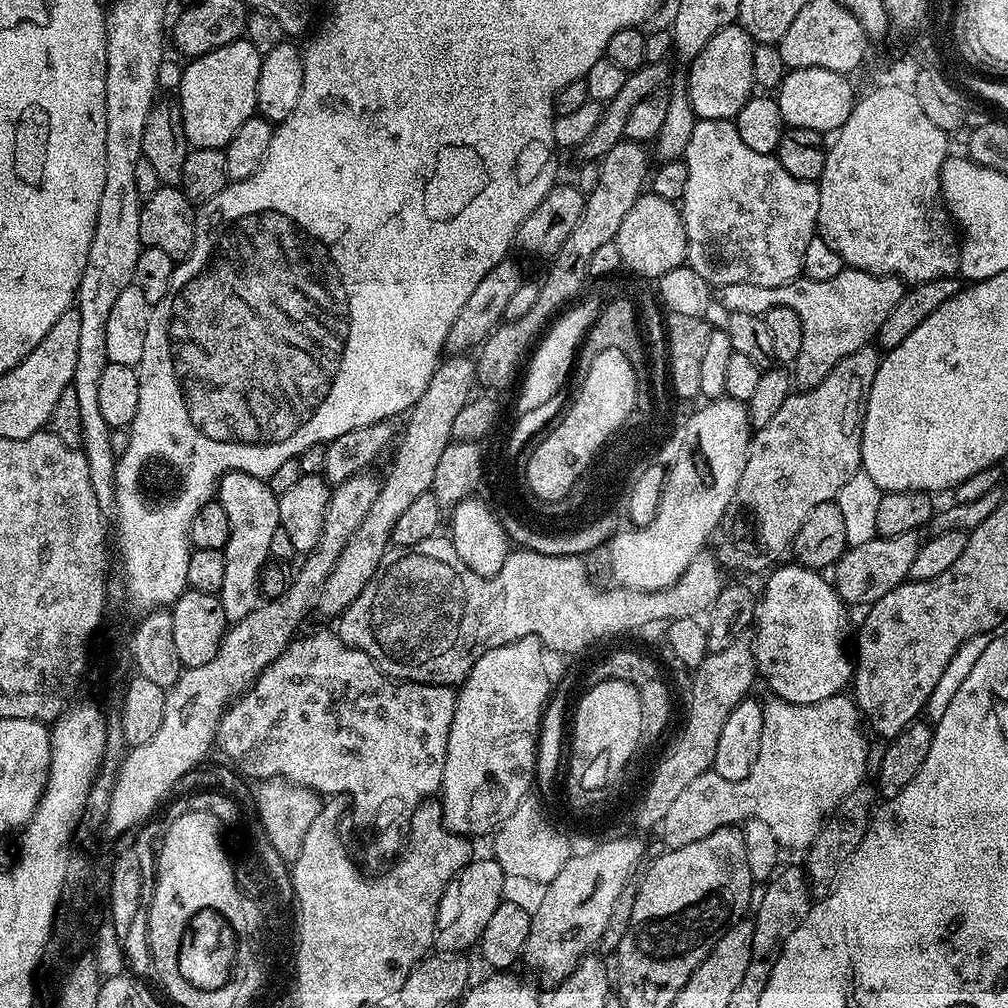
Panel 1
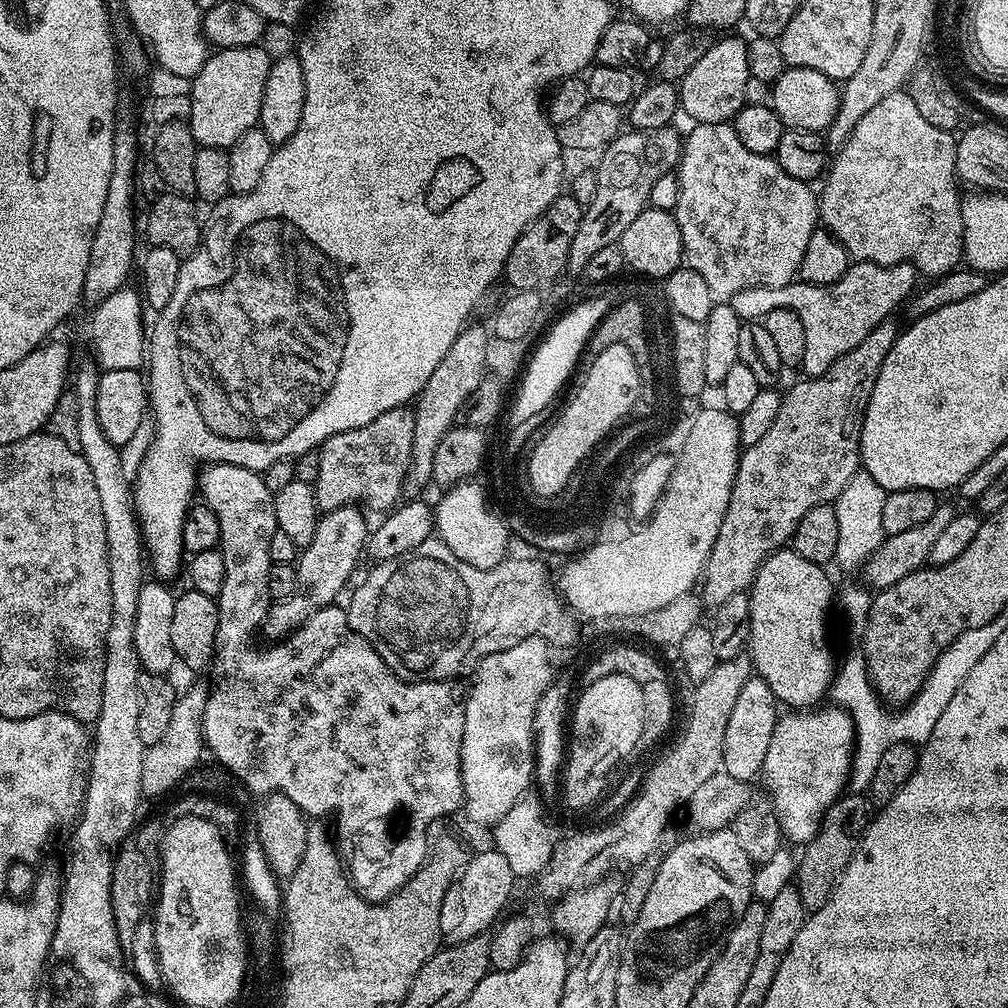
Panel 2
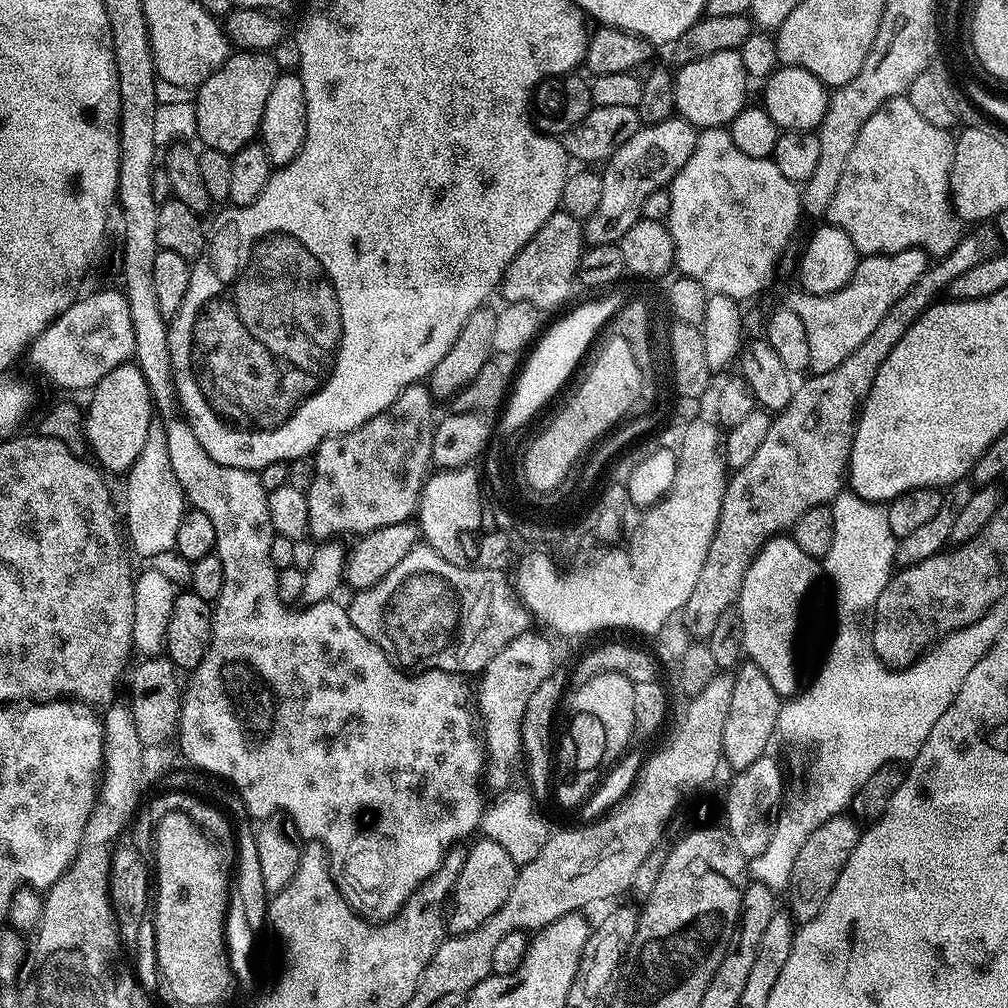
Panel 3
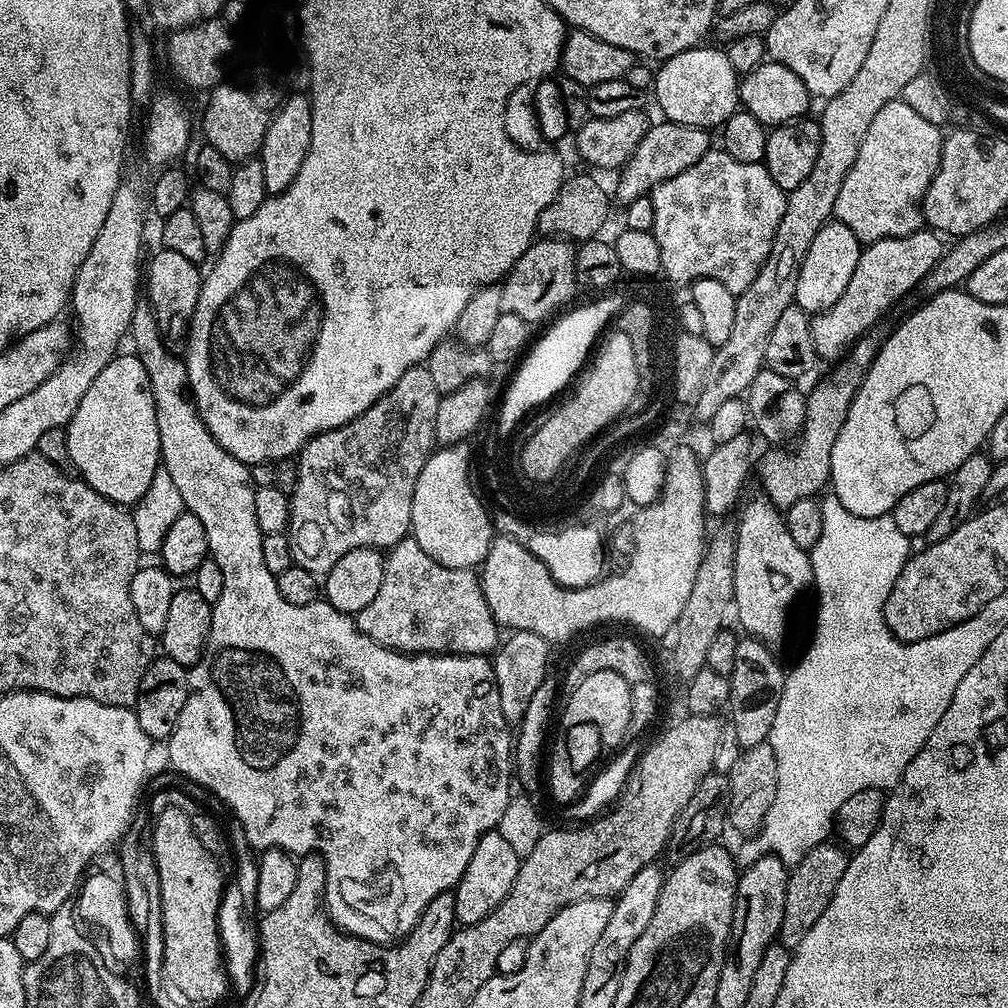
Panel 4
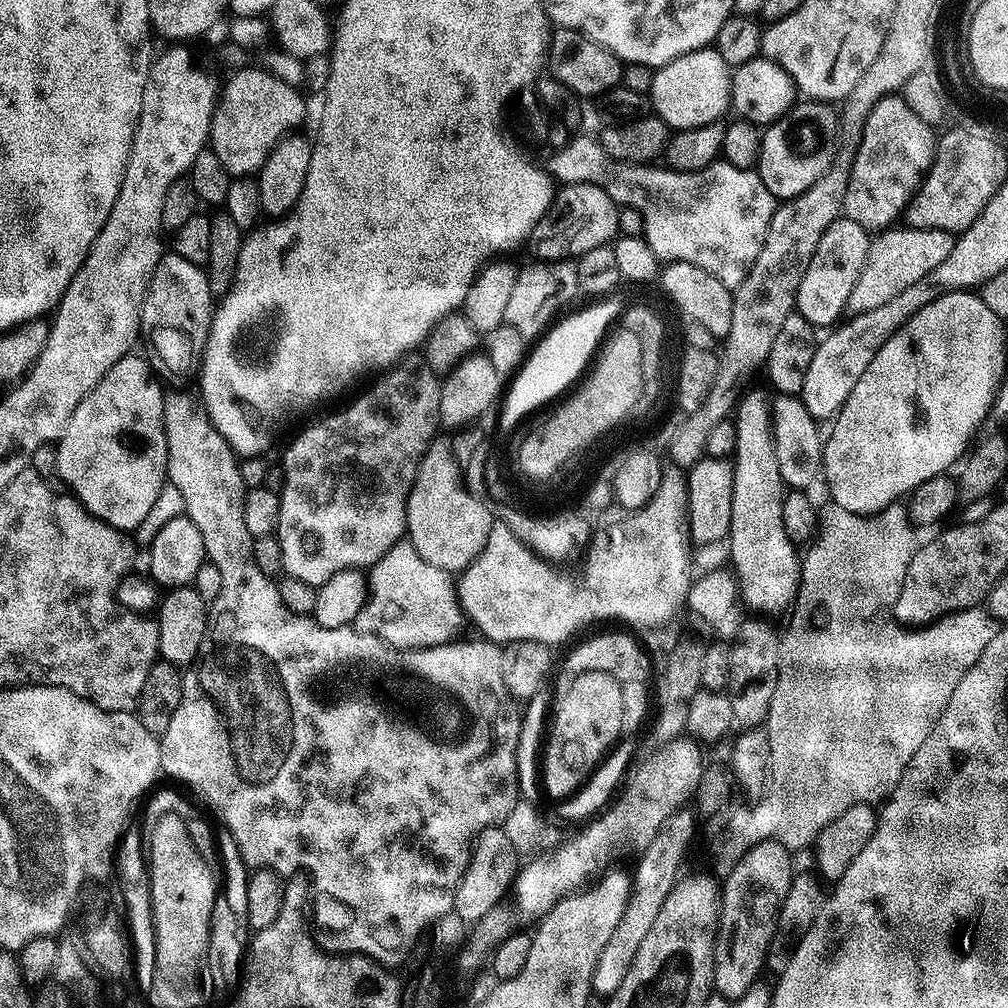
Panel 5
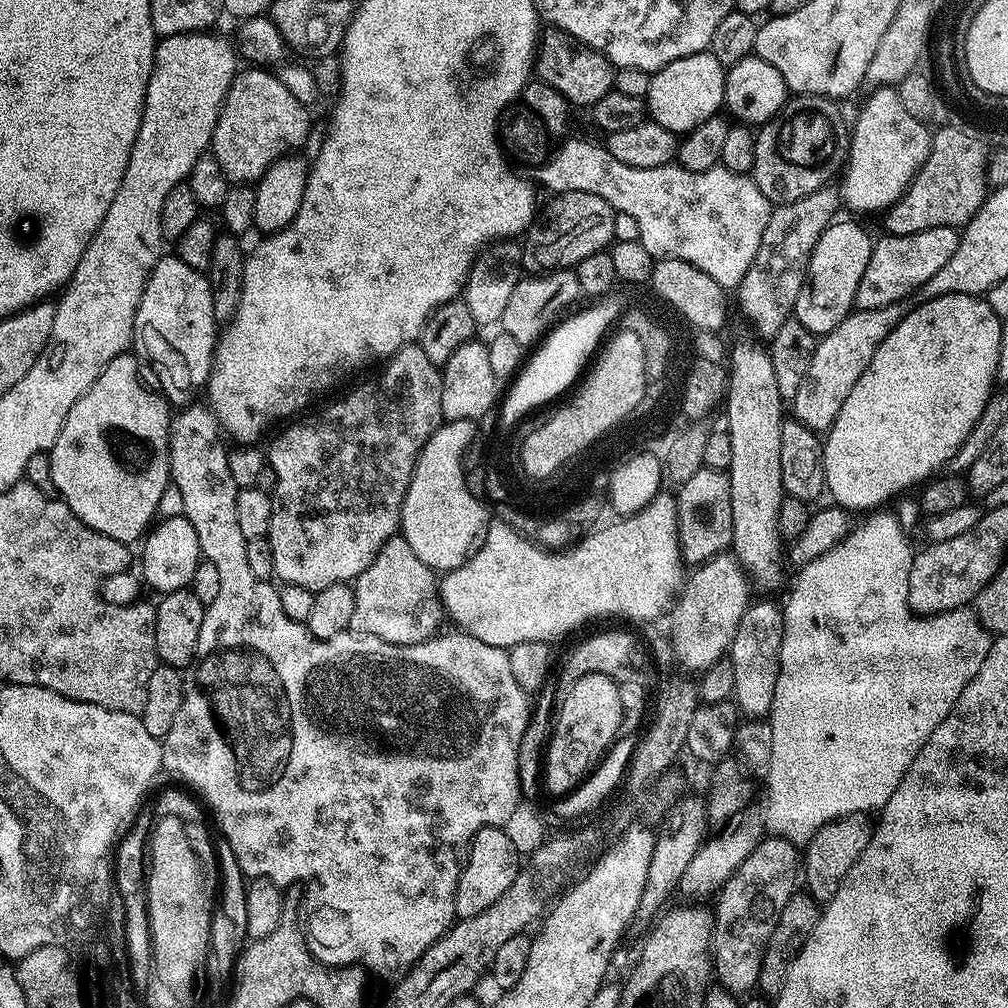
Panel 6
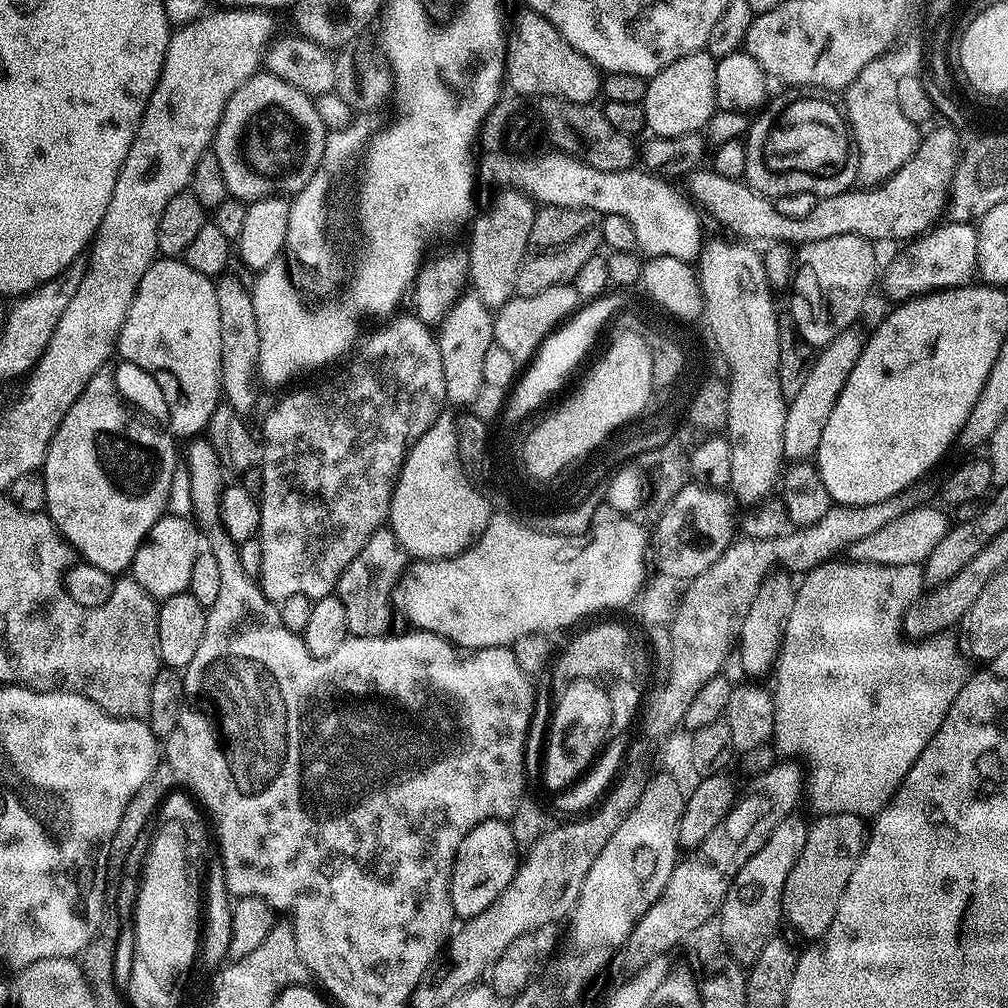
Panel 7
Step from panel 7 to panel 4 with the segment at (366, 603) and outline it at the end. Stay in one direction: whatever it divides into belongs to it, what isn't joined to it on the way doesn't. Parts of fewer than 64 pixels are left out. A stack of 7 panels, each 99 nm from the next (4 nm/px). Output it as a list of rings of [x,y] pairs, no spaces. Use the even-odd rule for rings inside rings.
[[[405,538],[387,549],[384,577],[378,594],[366,610],[355,613],[358,630],[374,642],[405,654],[444,654],[449,656],[483,656],[495,653],[502,640],[490,606],[484,597],[479,575],[471,568],[447,568],[438,563],[418,542]]]

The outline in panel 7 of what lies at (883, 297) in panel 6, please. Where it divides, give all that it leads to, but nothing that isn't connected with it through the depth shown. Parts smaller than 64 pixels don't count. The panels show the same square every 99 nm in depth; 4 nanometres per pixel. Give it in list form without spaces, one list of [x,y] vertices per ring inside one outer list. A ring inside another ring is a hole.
[[[968,222],[937,223],[928,229],[922,236],[916,237],[907,245],[908,248],[901,256],[896,256],[888,264],[888,269],[883,269],[882,284],[884,292],[892,302],[903,302],[930,292],[938,292],[941,288],[958,288],[967,285],[973,279],[976,269],[976,254],[978,252],[977,229]]]

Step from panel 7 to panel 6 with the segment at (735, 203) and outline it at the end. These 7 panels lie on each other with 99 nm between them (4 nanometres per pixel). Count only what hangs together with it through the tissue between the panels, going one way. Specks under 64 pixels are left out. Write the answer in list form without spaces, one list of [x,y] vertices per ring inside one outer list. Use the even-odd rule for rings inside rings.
[[[952,126],[935,129],[926,162],[916,171],[907,190],[883,213],[887,235],[905,236],[922,230],[955,228],[968,223],[986,199],[986,171],[979,166],[980,145]]]

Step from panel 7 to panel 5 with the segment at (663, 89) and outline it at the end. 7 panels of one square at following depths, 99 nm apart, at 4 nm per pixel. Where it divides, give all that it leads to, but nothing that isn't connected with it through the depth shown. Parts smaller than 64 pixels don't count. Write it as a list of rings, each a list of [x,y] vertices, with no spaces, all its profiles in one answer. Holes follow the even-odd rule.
[[[715,47],[700,48],[685,56],[674,58],[668,64],[655,69],[652,73],[652,91],[650,104],[655,115],[659,116],[669,129],[683,130],[685,128],[701,128],[707,124],[715,124],[721,119],[720,115],[729,111],[732,103],[732,72],[728,64],[722,62],[722,54],[716,52]]]

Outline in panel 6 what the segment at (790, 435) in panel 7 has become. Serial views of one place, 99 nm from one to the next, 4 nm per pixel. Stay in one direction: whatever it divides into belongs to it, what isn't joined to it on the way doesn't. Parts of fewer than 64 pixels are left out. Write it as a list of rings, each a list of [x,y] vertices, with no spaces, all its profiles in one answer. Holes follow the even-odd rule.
[[[907,303],[887,304],[881,308],[856,308],[834,328],[817,341],[814,359],[807,371],[806,378],[798,388],[798,393],[791,401],[793,417],[807,429],[825,433],[832,427],[837,414],[846,402],[846,397],[854,388],[854,382],[862,376],[862,370],[870,366],[874,350],[886,342],[890,330],[910,311]]]

